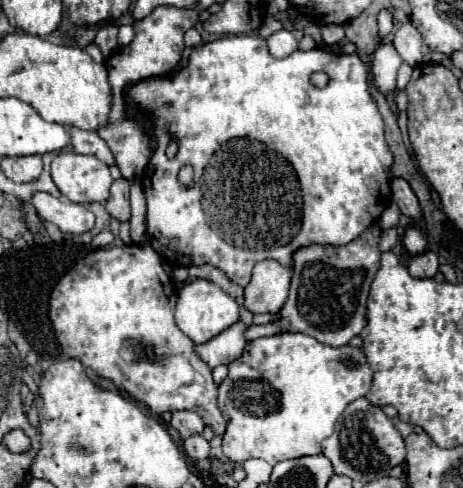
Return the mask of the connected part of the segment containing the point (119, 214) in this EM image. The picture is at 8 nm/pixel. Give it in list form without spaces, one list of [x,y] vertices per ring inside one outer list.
[[[125,177],[115,179],[113,185],[111,185],[111,195],[105,201],[105,209],[109,211],[109,215],[119,219],[119,221],[129,221],[129,217],[131,217],[129,189],[131,189],[133,181],[135,179],[125,179]]]

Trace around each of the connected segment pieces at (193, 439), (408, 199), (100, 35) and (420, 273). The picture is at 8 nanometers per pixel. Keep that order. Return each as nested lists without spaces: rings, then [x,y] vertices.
[[[191,435],[191,437],[187,437],[185,441],[183,441],[183,449],[185,449],[185,453],[193,459],[193,461],[197,461],[197,459],[205,459],[205,457],[209,457],[209,443],[201,437],[201,435]]]
[[[399,177],[391,179],[391,195],[393,195],[393,201],[401,207],[403,215],[409,215],[413,219],[421,217],[421,205],[405,179],[399,179]]]
[[[103,23],[97,31],[97,37],[95,37],[95,43],[99,45],[101,53],[105,57],[109,57],[115,49],[117,49],[117,25],[113,23]]]
[[[425,251],[421,255],[415,255],[409,263],[409,273],[413,277],[425,279],[425,277],[433,277],[439,269],[439,260],[433,251]]]

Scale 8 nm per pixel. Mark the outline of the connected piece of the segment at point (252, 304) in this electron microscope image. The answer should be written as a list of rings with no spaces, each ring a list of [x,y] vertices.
[[[273,259],[253,267],[253,277],[245,287],[245,309],[251,313],[279,313],[285,305],[291,281],[291,269]]]

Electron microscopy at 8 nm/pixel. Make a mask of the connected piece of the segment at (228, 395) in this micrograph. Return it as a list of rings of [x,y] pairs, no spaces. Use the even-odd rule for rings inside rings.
[[[281,333],[281,335],[273,335],[273,337],[261,337],[261,339],[247,341],[241,359],[235,359],[233,363],[229,363],[229,373],[227,373],[227,377],[219,385],[219,397],[217,397],[219,409],[227,417],[227,431],[223,435],[223,445],[221,445],[223,453],[231,461],[237,461],[237,463],[243,463],[243,461],[247,461],[251,457],[259,457],[259,459],[265,459],[271,465],[275,465],[275,463],[279,463],[283,459],[295,459],[295,457],[303,457],[303,455],[319,455],[321,453],[321,441],[333,433],[333,425],[335,425],[337,417],[343,413],[343,409],[351,401],[355,401],[359,397],[365,397],[365,393],[371,387],[371,381],[373,381],[373,371],[367,365],[367,359],[365,359],[363,351],[361,349],[353,349],[349,345],[345,345],[345,347],[329,347],[329,345],[319,343],[317,339],[313,339],[313,337],[305,335],[305,333]],[[347,357],[355,359],[359,365],[355,369],[347,369],[343,365],[343,359],[347,359]],[[361,375],[365,375],[365,385],[357,385],[357,379],[361,379]]]

